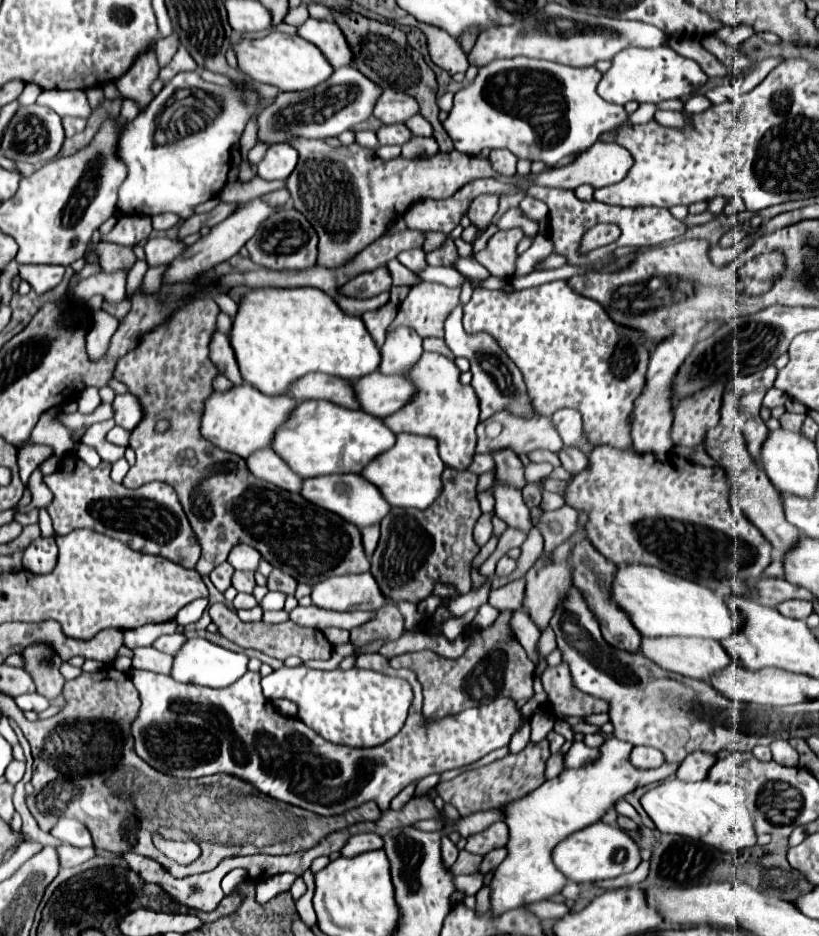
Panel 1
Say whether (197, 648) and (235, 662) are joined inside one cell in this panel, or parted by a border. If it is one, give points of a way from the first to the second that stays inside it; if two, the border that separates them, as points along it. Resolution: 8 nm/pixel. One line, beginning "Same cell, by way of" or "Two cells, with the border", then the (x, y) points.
Same cell, by way of (216, 666)

